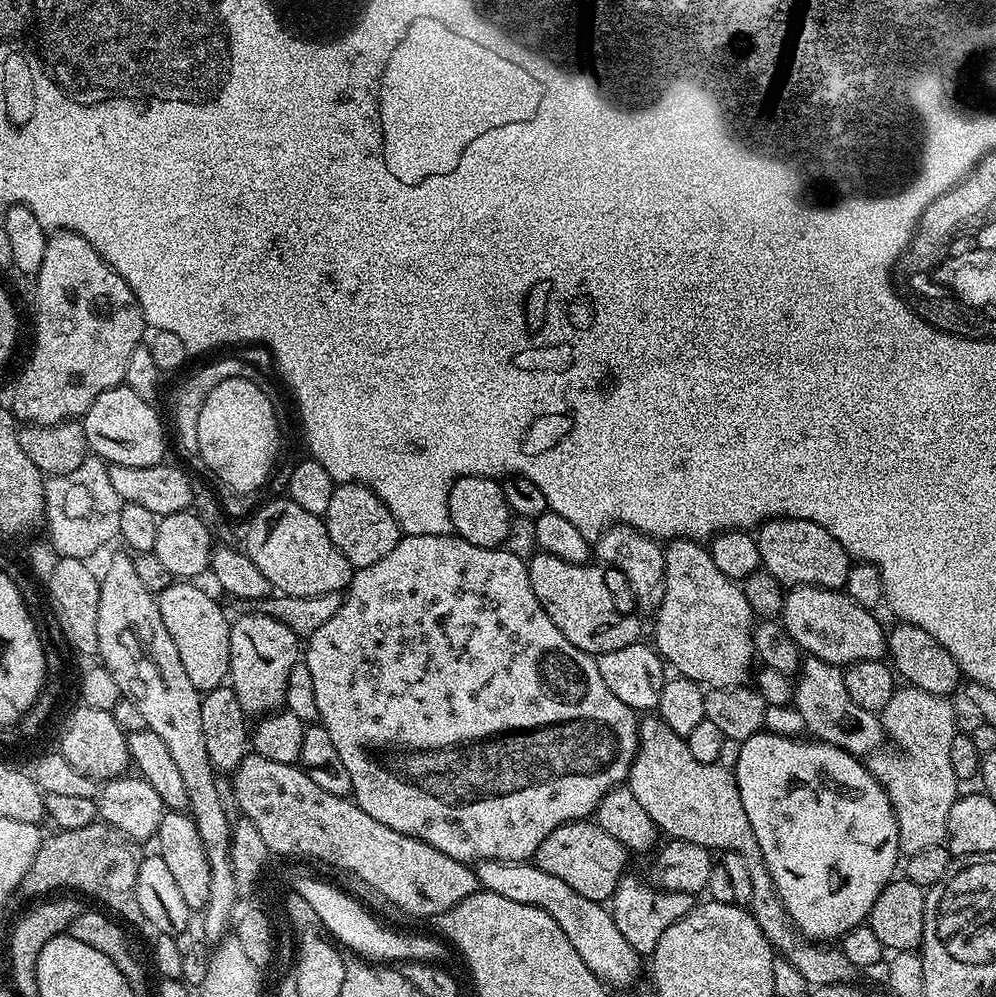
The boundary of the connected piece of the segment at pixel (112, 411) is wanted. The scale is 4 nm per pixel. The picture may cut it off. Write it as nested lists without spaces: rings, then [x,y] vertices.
[[[126,386],[98,394],[98,398],[94,398],[94,406],[90,406],[82,418],[89,449],[101,460],[118,466],[154,466],[161,463],[165,459],[164,424],[152,407],[149,401],[138,398],[138,394]]]

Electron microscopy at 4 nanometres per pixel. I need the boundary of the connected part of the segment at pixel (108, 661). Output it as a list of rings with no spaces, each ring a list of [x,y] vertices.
[[[131,555],[116,556],[112,564],[104,568],[104,576],[99,577],[100,597],[98,598],[98,656],[102,666],[114,674],[114,682],[118,682],[118,690],[123,699],[134,702],[146,718],[146,728],[165,742],[166,748],[173,755],[173,761],[177,763],[181,771],[183,785],[186,786],[188,812],[198,826],[198,834],[202,837],[203,845],[206,846],[207,860],[210,862],[211,882],[210,898],[207,906],[202,910],[204,916],[204,932],[213,940],[221,939],[227,933],[227,926],[231,925],[237,898],[240,891],[234,882],[233,867],[229,862],[229,846],[231,844],[231,819],[228,820],[220,790],[216,782],[216,769],[213,767],[210,756],[206,750],[204,734],[202,734],[201,693],[191,685],[190,678],[183,669],[182,658],[179,657],[175,643],[172,641],[166,625],[162,622],[162,614],[158,610],[158,599],[150,590],[146,590],[145,584],[138,578],[134,570],[134,559]]]

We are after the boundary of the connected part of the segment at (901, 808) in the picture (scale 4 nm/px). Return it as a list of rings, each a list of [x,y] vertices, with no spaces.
[[[900,686],[890,698],[890,702],[886,702],[884,711],[879,713],[887,739],[896,743],[897,752],[877,751],[867,757],[866,766],[890,798],[898,822],[900,850],[904,854],[926,850],[941,843],[948,834],[946,822],[950,818],[950,806],[954,806],[954,802],[958,799],[958,791],[956,792],[958,781],[950,766],[950,742],[954,742],[958,731],[956,708],[952,702],[946,696],[926,694],[926,690],[918,690],[911,686]]]

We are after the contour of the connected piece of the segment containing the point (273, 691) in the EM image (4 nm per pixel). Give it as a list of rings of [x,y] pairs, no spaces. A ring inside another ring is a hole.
[[[261,612],[247,614],[230,624],[230,685],[237,695],[241,710],[252,718],[259,718],[284,708],[286,682],[290,670],[301,659],[301,641],[292,633],[290,626],[282,626]]]

